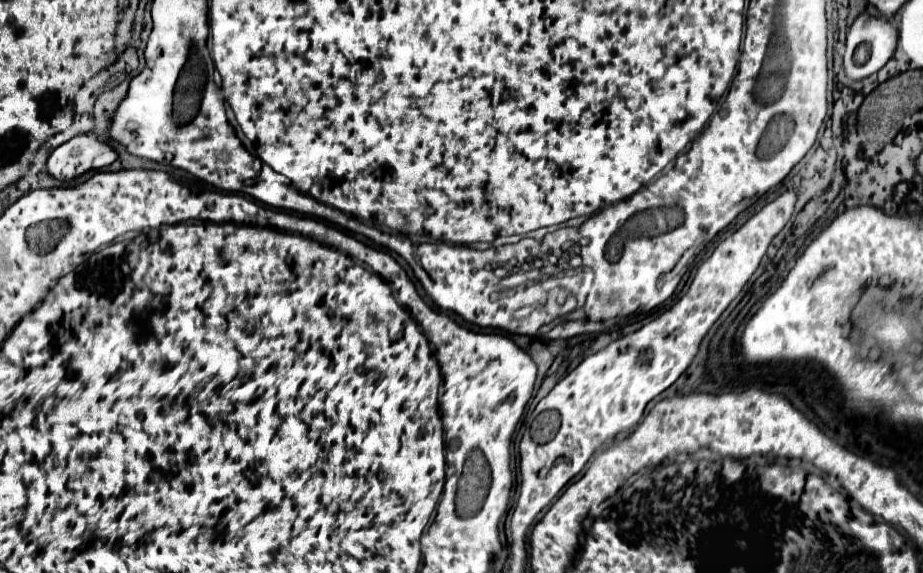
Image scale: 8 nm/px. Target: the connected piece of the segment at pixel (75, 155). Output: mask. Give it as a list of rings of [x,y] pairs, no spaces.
[[[94,132],[74,136],[60,144],[48,158],[48,174],[58,180],[72,180],[88,170],[100,170],[118,160],[118,152]]]

